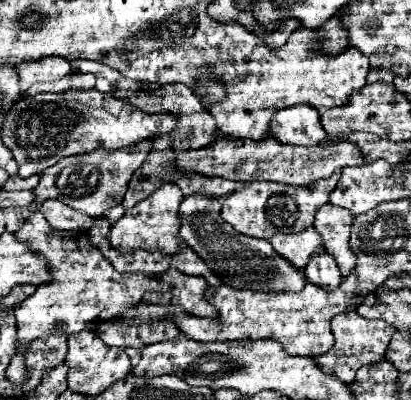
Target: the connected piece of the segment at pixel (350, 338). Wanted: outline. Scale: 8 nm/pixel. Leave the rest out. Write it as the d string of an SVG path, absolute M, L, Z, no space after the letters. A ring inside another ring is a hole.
M356 309L332 317L332 333L334 333L334 347L328 353L318 355L314 359L322 369L326 369L326 373L334 373L344 383L352 383L360 367L380 363L384 359L388 341L392 339L392 327L388 327L386 321L360 317Z

